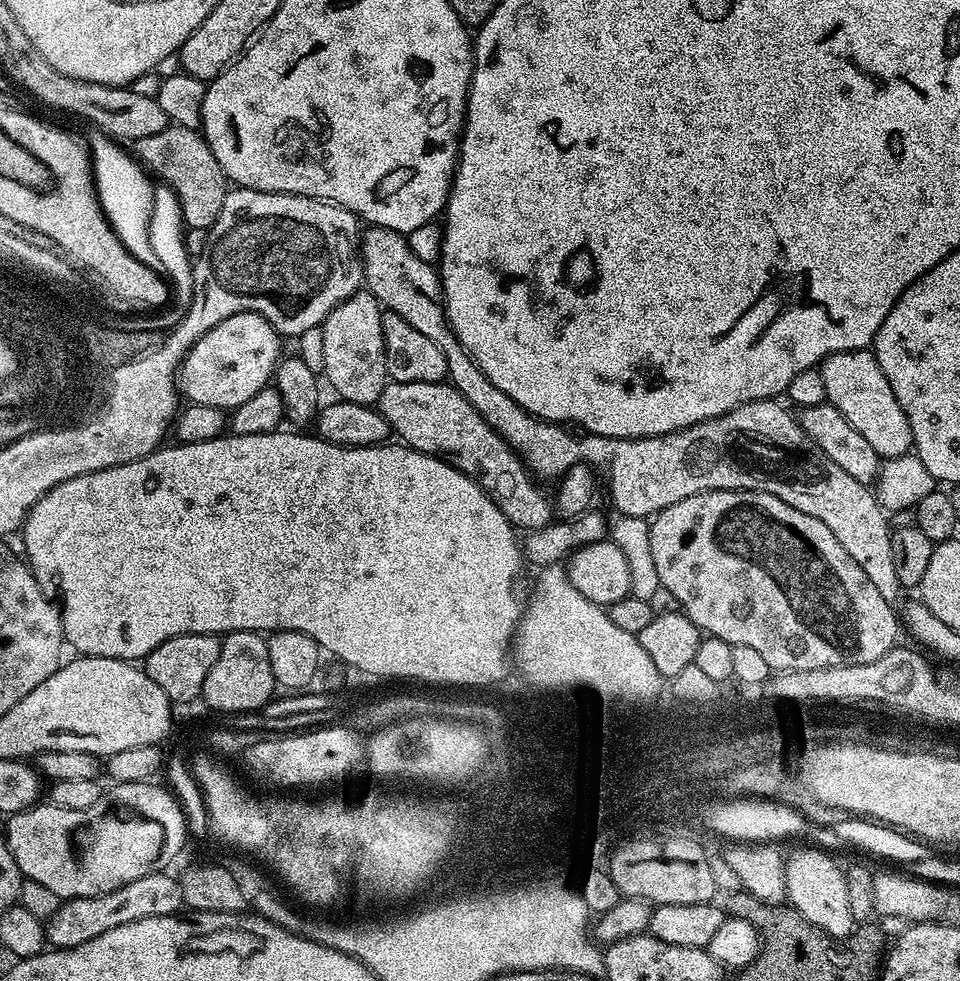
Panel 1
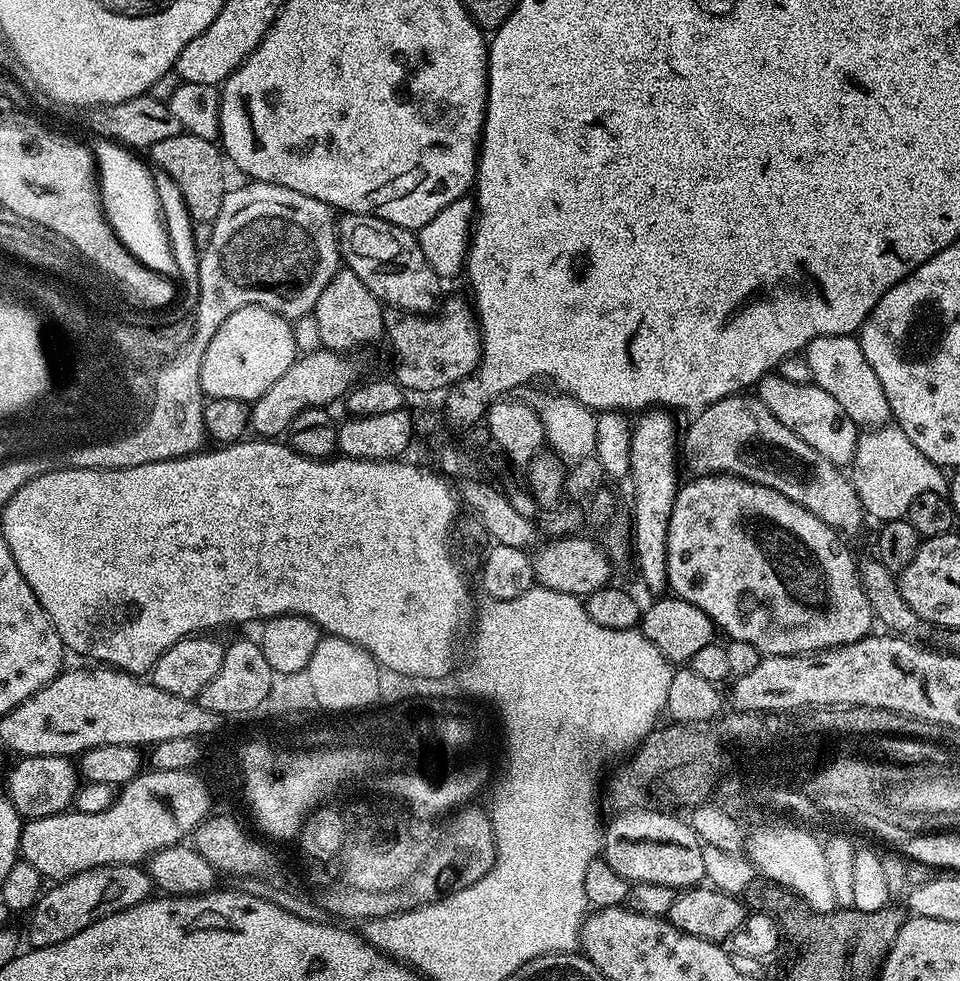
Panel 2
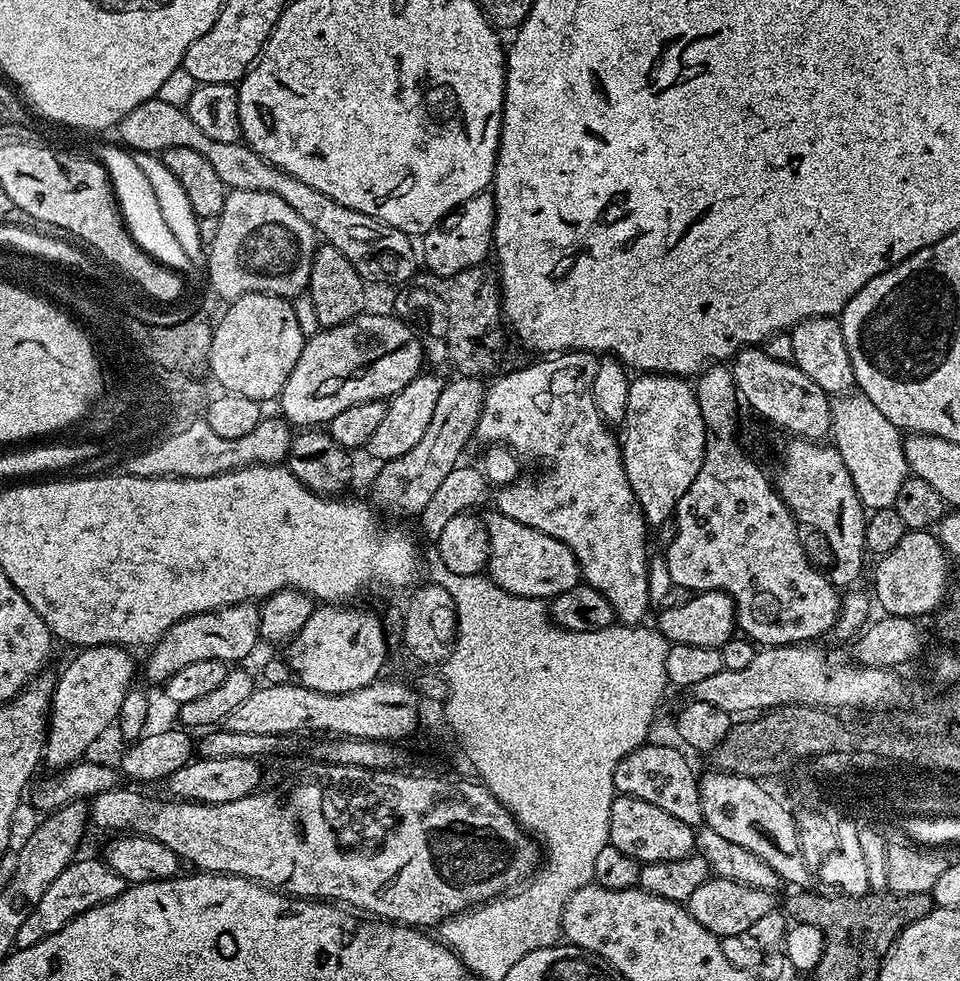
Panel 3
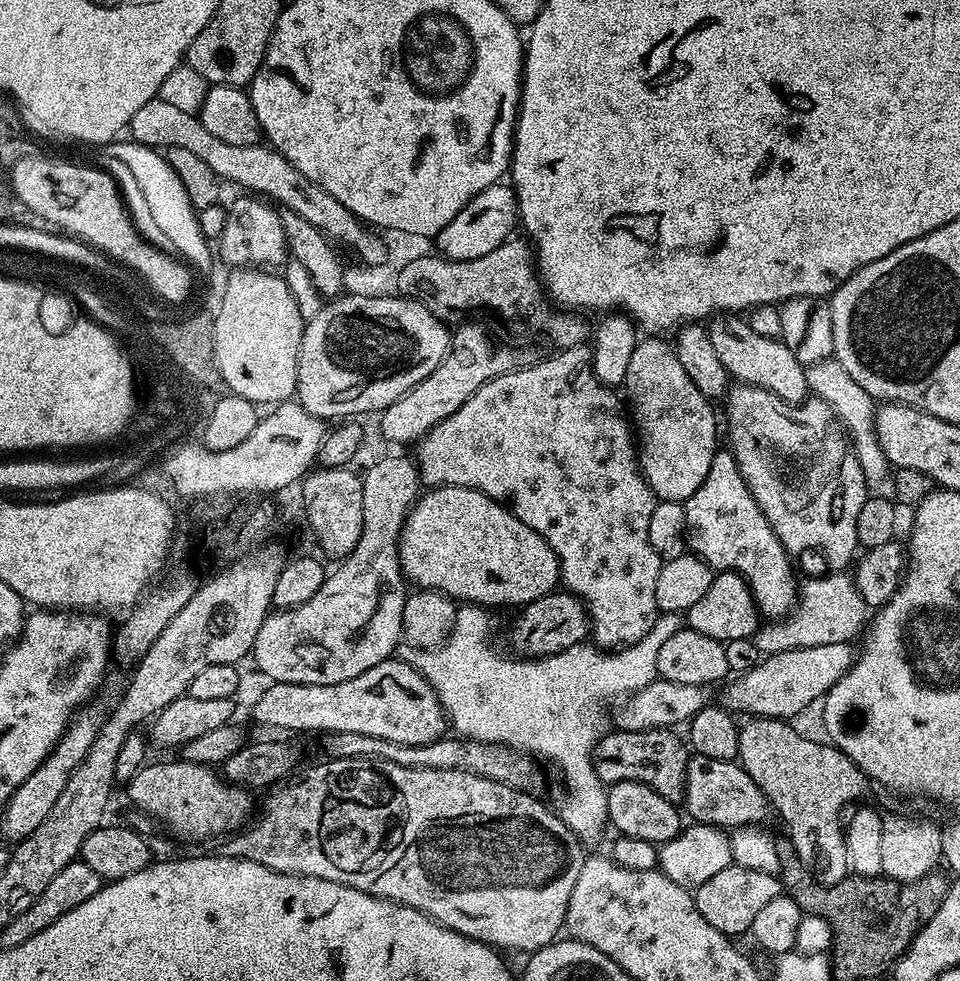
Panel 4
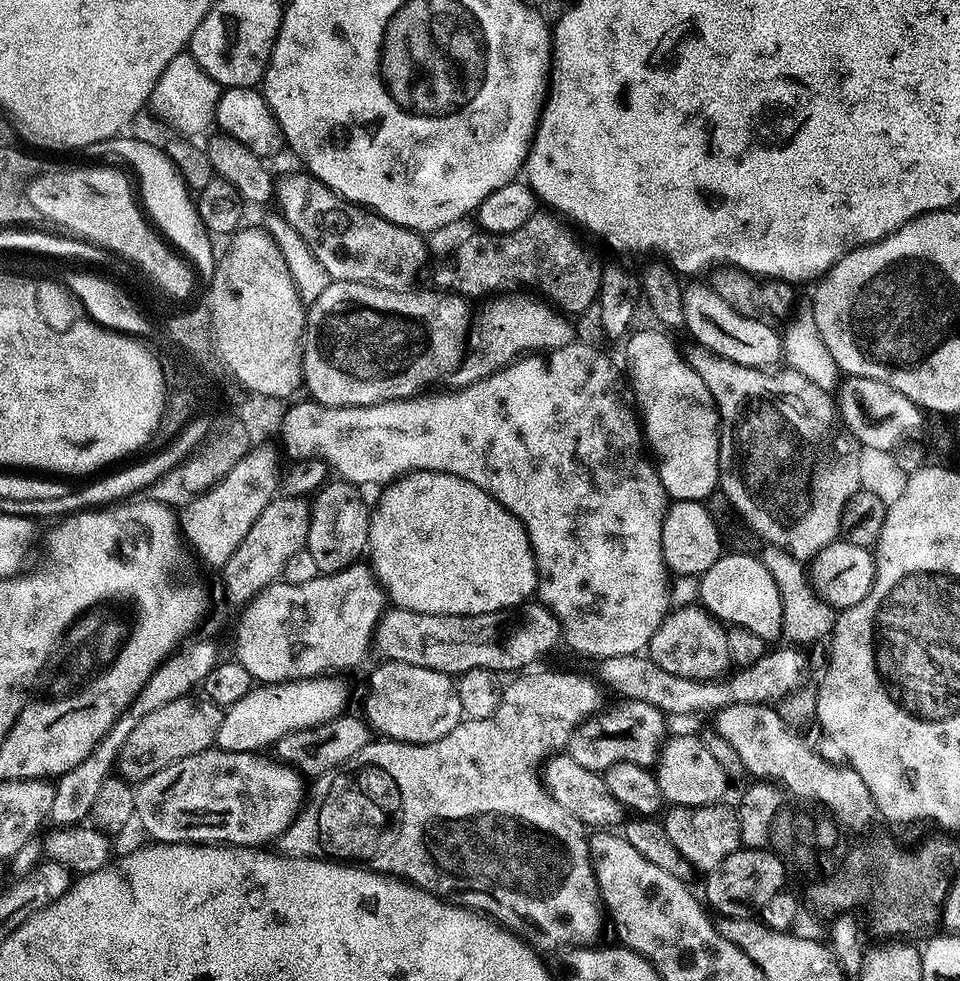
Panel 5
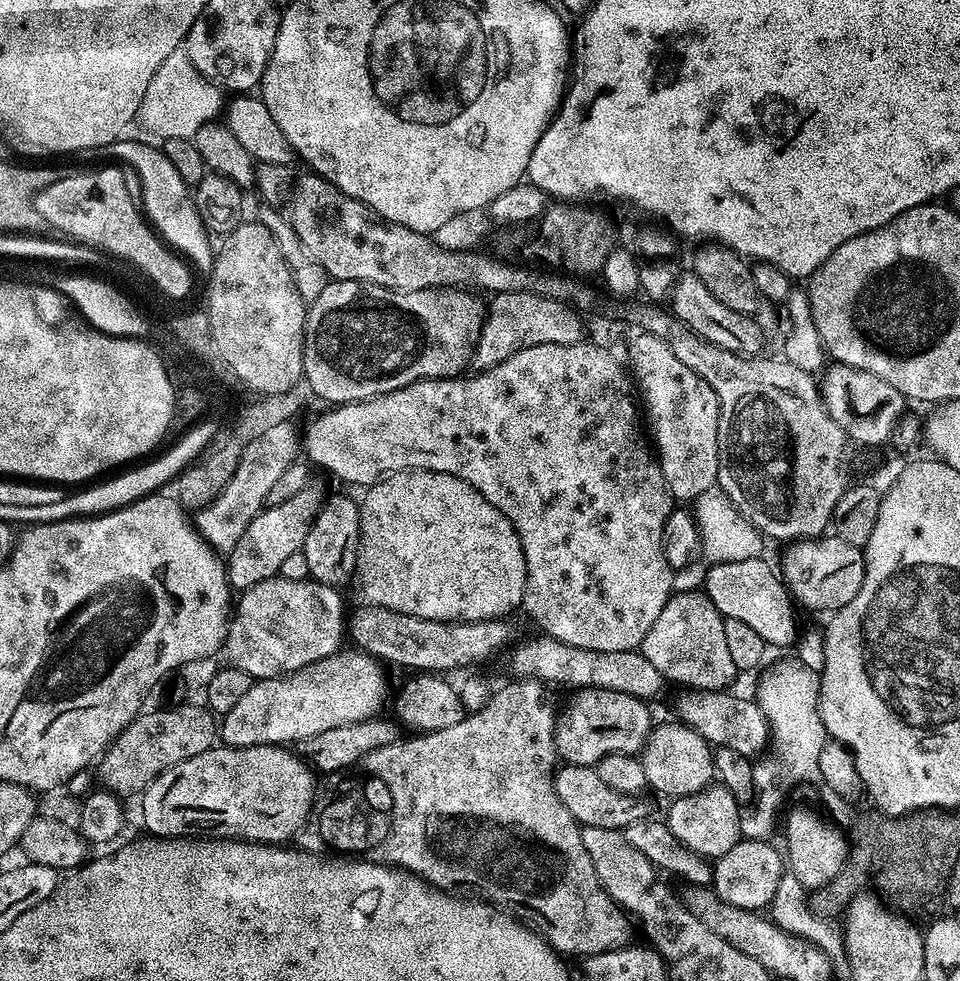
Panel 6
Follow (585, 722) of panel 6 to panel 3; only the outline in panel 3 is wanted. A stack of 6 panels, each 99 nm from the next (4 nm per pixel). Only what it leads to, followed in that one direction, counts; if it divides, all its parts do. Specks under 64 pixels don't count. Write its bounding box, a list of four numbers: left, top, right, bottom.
[614,743,704,830]

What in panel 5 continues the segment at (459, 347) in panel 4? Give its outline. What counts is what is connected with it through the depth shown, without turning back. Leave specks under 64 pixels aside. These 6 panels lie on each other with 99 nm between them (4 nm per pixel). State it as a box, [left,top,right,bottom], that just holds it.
[450,294,573,389]

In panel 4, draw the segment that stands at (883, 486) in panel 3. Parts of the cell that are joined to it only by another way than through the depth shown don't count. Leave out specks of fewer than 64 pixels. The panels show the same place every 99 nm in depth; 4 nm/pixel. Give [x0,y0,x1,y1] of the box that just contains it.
[805,358,890,484]

